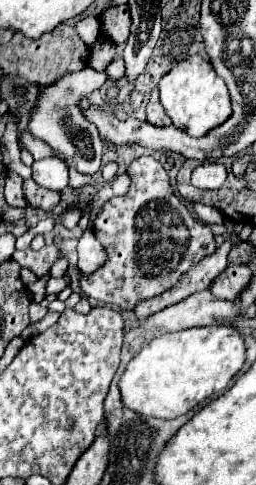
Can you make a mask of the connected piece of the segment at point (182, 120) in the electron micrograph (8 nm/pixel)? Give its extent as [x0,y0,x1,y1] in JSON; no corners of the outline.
[159,54,231,138]

